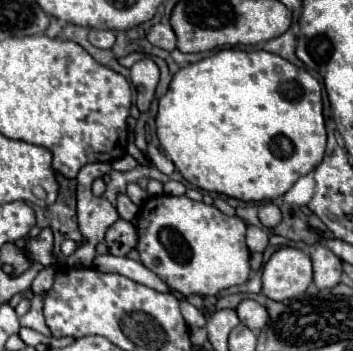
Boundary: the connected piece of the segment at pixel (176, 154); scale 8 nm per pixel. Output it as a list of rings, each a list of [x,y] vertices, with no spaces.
[[[225,47],[203,58],[203,60],[199,60],[199,62],[195,62],[195,64],[189,64],[189,66],[181,68],[173,76],[173,80],[169,84],[169,90],[158,100],[155,122],[161,148],[165,150],[165,155],[173,160],[175,168],[183,174],[183,178],[187,182],[199,186],[205,192],[217,192],[217,194],[225,194],[225,196],[239,198],[239,200],[245,200],[245,202],[263,202],[263,200],[273,200],[273,198],[283,196],[297,182],[297,178],[313,172],[321,164],[327,144],[319,82],[305,68],[297,68],[291,62],[283,60],[281,56],[271,54],[271,52],[265,50],[246,51],[235,47]]]

